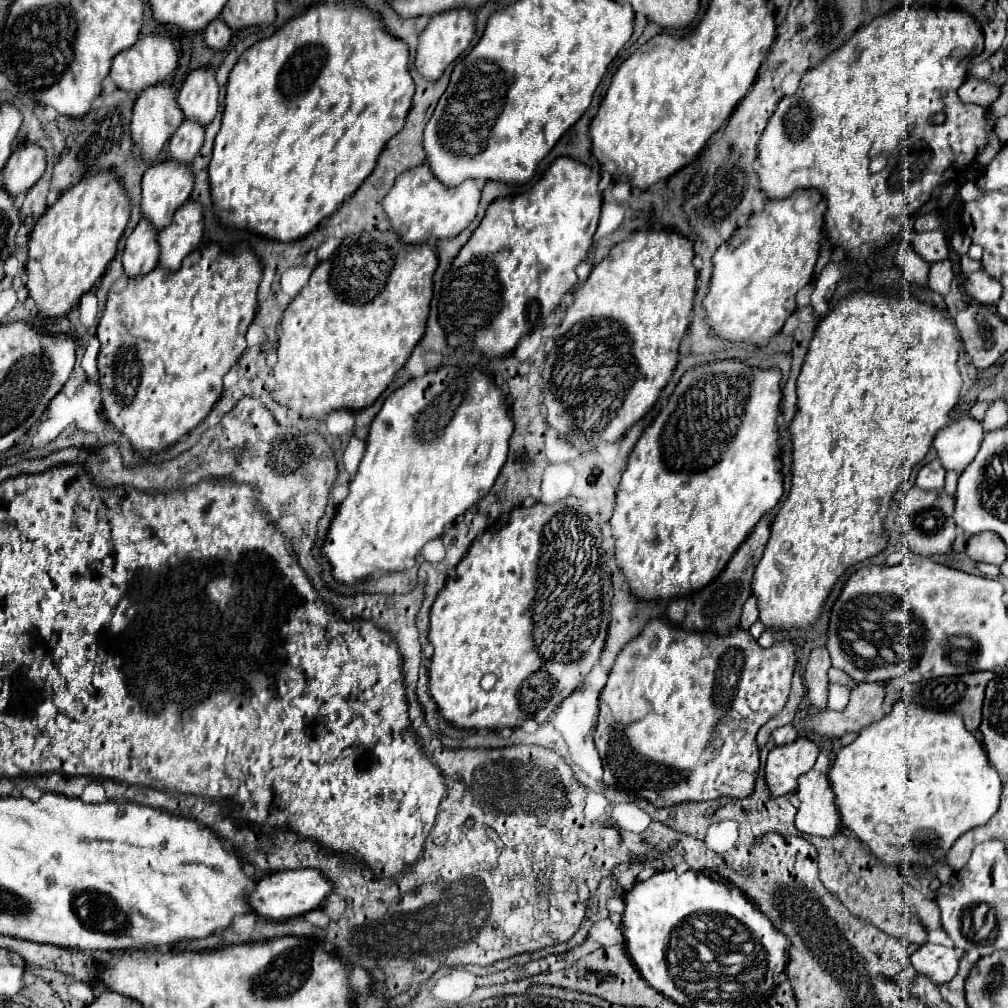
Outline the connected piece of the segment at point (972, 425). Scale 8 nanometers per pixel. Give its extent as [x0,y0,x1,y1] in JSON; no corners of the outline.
[934,412,982,472]

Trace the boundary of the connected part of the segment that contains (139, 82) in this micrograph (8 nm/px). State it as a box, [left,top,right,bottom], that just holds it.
[110,34,178,94]

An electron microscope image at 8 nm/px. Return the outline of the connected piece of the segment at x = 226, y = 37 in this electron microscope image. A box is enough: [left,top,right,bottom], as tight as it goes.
[204,18,232,52]

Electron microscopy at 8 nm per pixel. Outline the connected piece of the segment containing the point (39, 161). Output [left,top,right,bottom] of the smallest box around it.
[2,144,46,198]

